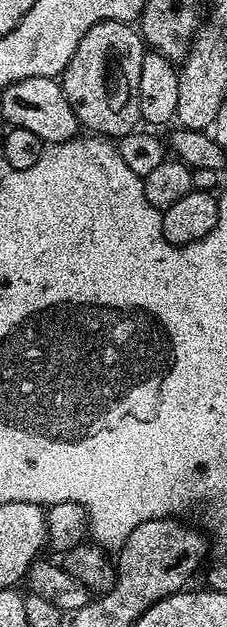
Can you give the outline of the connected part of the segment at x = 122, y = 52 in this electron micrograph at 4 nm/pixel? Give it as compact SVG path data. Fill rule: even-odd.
M102 21L89 27L61 74L63 94L69 99L69 107L73 107L80 126L107 139L136 132L135 124L141 121L139 88L145 42L131 28L126 21Z

